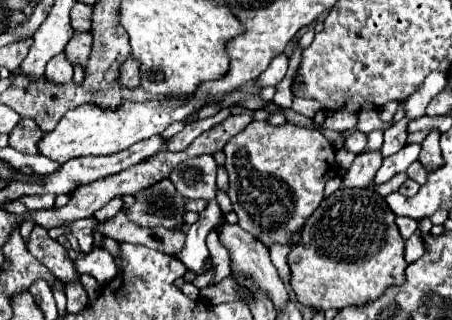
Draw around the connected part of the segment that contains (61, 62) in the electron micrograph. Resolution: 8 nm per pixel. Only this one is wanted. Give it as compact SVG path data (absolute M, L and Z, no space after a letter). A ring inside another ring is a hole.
M65 53L55 55L49 63L47 63L47 71L45 71L49 81L57 81L57 83L65 83L69 79L73 79L73 67L69 63L69 59L65 57Z

